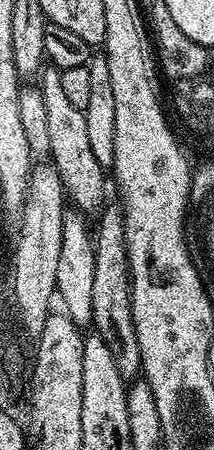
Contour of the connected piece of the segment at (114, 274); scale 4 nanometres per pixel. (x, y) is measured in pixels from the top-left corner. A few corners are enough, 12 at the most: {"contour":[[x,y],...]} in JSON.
{"contour":[[126,214],[93,233],[92,326],[123,377],[142,367]]}

